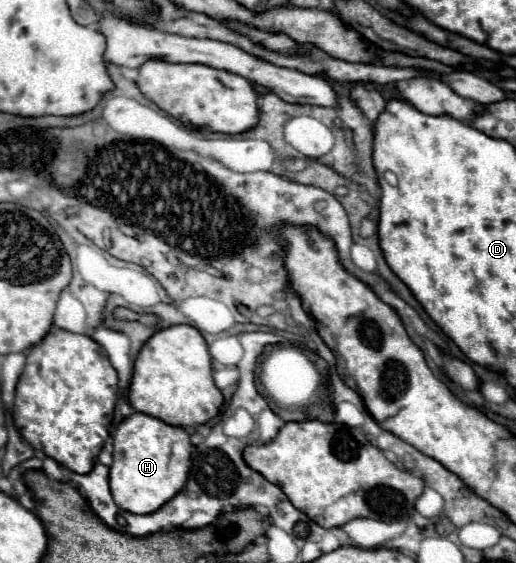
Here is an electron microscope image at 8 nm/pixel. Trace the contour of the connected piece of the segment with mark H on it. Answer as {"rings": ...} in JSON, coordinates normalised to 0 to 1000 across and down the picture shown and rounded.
{"rings":[[[256,734],[221,766],[221,822],[213,829],[213,872],[221,893],[252,911],[295,911],[329,890],[357,861],[368,833],[368,773],[353,758],[326,755],[279,734]]]}

